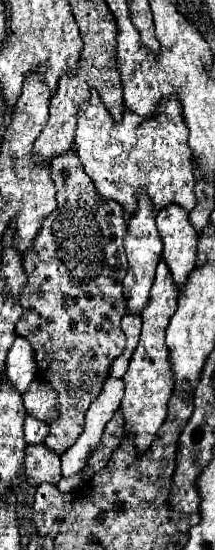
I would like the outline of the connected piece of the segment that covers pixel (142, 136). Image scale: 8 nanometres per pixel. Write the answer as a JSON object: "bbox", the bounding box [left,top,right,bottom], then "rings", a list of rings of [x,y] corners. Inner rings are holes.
{"bbox":[74,90,196,216],"rings":[[[92,90],[92,98],[80,106],[74,140],[82,168],[92,178],[100,198],[118,202],[124,212],[132,216],[136,210],[138,192],[144,190],[154,202],[156,212],[168,204],[176,204],[190,212],[196,206],[196,180],[192,150],[188,148],[188,132],[182,106],[176,98],[162,102],[152,118],[142,118],[126,110],[122,120],[114,122],[98,92]]]}

